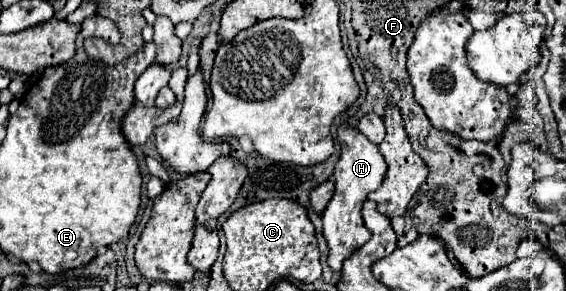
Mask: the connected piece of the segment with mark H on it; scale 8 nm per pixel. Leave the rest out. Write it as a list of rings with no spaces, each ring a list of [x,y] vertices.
[[[340,127],[338,129],[338,143],[342,147],[342,153],[340,153],[340,159],[336,161],[336,167],[334,167],[336,191],[322,213],[322,229],[324,229],[322,235],[324,235],[328,249],[330,249],[328,265],[332,267],[332,271],[336,271],[340,275],[342,261],[346,257],[350,257],[358,247],[362,247],[372,235],[370,229],[364,225],[360,211],[362,211],[362,205],[364,205],[368,193],[374,191],[376,187],[380,187],[380,183],[384,179],[386,163],[378,151],[378,145],[370,143],[354,127]]]

